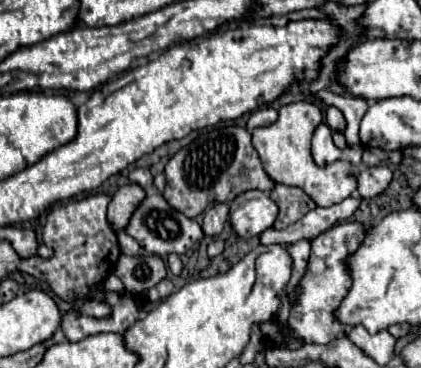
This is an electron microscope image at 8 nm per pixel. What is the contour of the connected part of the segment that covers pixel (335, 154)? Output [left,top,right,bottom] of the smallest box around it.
[311,124,355,166]

